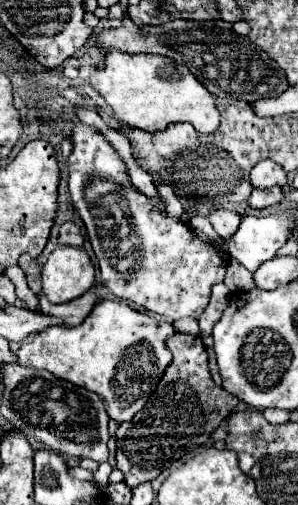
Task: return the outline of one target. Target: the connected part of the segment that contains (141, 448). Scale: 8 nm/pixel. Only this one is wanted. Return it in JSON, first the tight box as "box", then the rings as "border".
{"box":[116,333,238,489],"border":[[[176,333],[168,339],[168,349],[174,361],[162,375],[156,391],[132,421],[124,421],[116,431],[116,467],[124,473],[124,483],[130,489],[154,481],[172,461],[202,447],[238,405],[232,393],[214,385],[208,371],[208,353],[200,337]]]}

